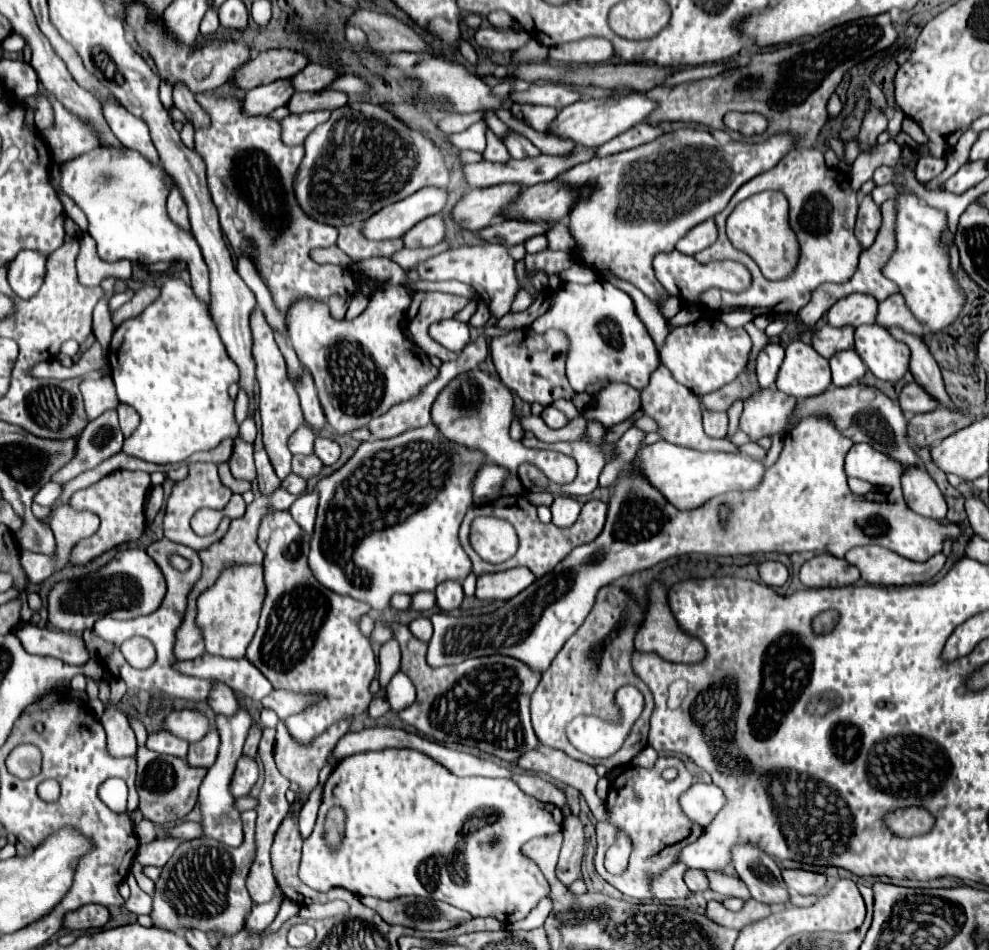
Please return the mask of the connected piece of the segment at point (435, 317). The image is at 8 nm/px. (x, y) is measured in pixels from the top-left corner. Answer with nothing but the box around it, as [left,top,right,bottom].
[406,293,468,361]

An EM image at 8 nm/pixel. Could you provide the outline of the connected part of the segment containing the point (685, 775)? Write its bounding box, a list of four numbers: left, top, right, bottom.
[594,755,694,899]

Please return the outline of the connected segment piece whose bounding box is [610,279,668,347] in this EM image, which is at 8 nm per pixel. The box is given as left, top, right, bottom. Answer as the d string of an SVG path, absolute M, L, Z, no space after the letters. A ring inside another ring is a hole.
M610 279L610 283L614 283L614 285L620 287L620 289L626 289L626 293L634 299L638 317L640 317L642 323L646 325L646 329L648 329L648 333L652 335L656 347L660 347L660 345L664 343L666 335L668 335L668 327L666 327L666 319L664 319L664 315L658 311L658 307L656 307L652 301L648 301L648 297L646 297L640 289L636 289L634 285L630 285L630 283L626 283L626 281L618 281L618 279Z

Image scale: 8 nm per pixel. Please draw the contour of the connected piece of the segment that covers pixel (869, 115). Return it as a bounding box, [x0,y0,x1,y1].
[858,105,888,153]

